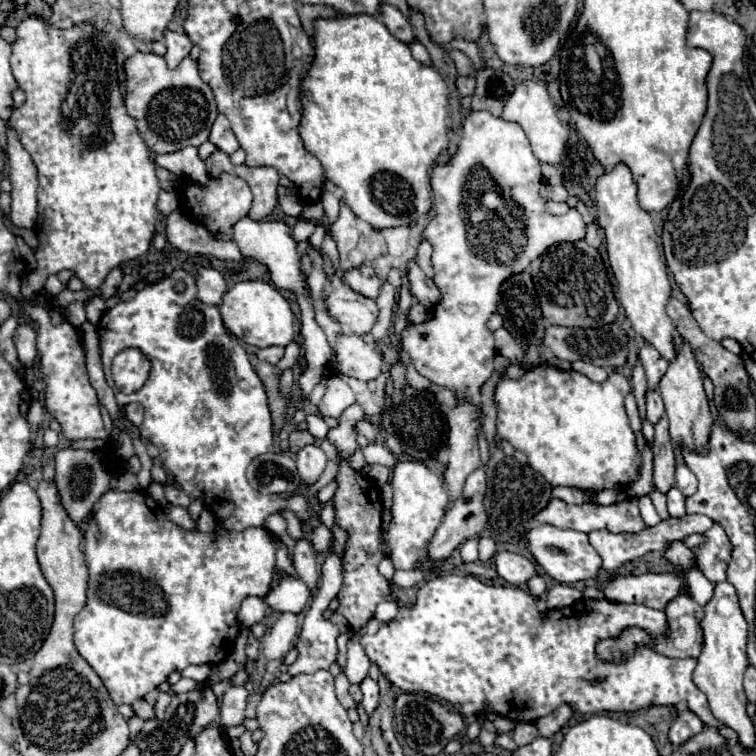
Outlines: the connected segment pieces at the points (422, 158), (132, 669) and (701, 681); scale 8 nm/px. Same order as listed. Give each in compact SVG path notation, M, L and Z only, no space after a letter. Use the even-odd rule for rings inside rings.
M339 14L335 18L317 18L315 20L315 36L313 36L313 44L315 44L315 58L311 68L307 70L307 74L301 78L301 104L303 104L303 118L299 124L299 134L301 140L305 144L305 148L309 152L313 152L323 170L325 176L343 190L343 202L355 212L355 216L359 216L361 220L365 220L367 224L371 224L377 230L383 228L391 228L391 226L403 226L403 224L415 224L417 220L425 218L425 214L431 208L431 184L429 184L429 174L431 168L439 156L439 152L443 148L447 148L447 132L445 132L445 118L447 118L447 84L441 78L441 74L431 68L425 66L421 62L417 62L409 50L407 44L399 42L387 28L385 24L369 14Z
M109 490L105 492L95 508L93 508L93 520L89 522L85 530L85 542L83 542L85 562L89 568L89 588L87 588L87 604L85 608L75 616L75 648L77 652L87 660L87 664L99 674L105 688L109 690L109 696L115 704L131 704L137 698L143 698L147 692L155 690L161 682L167 680L167 676L175 670L183 670L189 664L219 664L233 652L233 642L239 634L237 624L237 610L241 602L247 596L263 596L269 592L273 580L275 580L275 548L271 542L269 532L263 528L245 528L241 532L231 530L213 530L213 532L199 532L185 530L177 524L173 524L167 514L157 506L157 502L145 494L145 492L119 492Z
M717 582L713 598L705 604L705 616L701 620L703 630L703 648L699 654L699 664L693 672L695 686L707 696L709 708L717 720L727 724L739 734L739 740L749 750L755 746L755 726L745 712L745 692L743 692L743 674L747 668L747 624L739 608L739 598L735 588L729 582Z

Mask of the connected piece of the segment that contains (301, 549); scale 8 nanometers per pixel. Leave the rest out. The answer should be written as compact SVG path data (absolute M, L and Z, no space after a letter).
M297 540L295 550L293 550L293 568L295 568L297 576L301 580L305 580L305 584L309 584L309 588L317 586L319 568L317 568L317 560L311 552L309 540Z

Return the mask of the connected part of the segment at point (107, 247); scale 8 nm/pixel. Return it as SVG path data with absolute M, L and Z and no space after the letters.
M27 16L19 22L17 40L11 44L11 70L27 100L19 108L13 108L9 128L19 134L23 148L31 154L39 172L39 246L35 252L39 268L25 278L21 294L35 298L47 276L61 270L71 270L85 282L85 290L97 290L109 270L147 252L155 234L155 204L161 190L149 148L137 130L135 118L125 110L117 82L115 48L103 32L99 40L99 30L91 22L75 24L69 30L55 28L39 16Z

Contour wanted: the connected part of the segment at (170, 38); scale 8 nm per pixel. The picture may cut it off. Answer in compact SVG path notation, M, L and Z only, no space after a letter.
M167 30L163 40L165 40L165 46L167 46L167 54L163 58L169 64L169 68L175 68L191 52L191 46L193 46L191 40L181 32Z

